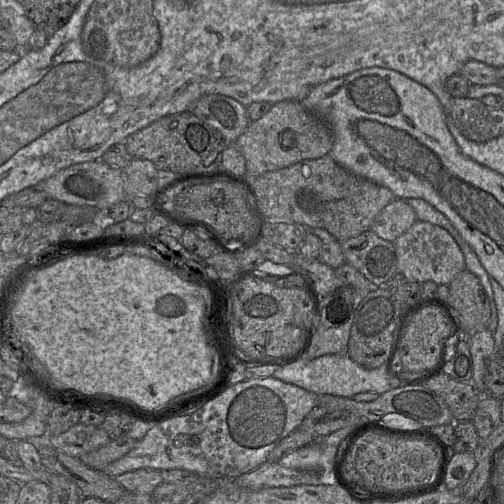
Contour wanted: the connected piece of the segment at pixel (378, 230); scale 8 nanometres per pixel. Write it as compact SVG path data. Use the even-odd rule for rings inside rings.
M395 199L376 216L370 227L380 238L394 242L417 220L413 208L406 200Z

